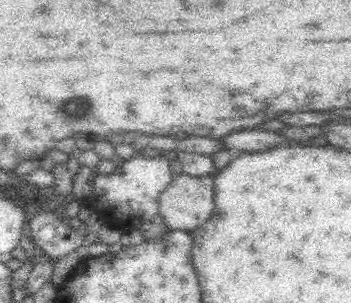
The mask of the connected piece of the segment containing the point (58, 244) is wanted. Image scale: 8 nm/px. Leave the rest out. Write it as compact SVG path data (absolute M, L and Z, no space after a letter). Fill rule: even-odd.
M44 207L29 220L31 240L45 254L60 259L81 247L87 237L87 223L81 220L79 227L73 229L67 221L57 219L56 215Z

